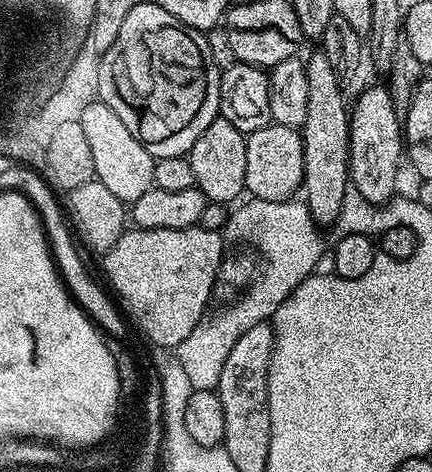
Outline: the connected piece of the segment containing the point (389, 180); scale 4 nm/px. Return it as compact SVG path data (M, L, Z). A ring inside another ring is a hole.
M376 85L362 92L349 114L349 178L355 192L372 205L382 205L397 192L398 167L404 155L404 140L400 115L396 112L389 88Z

